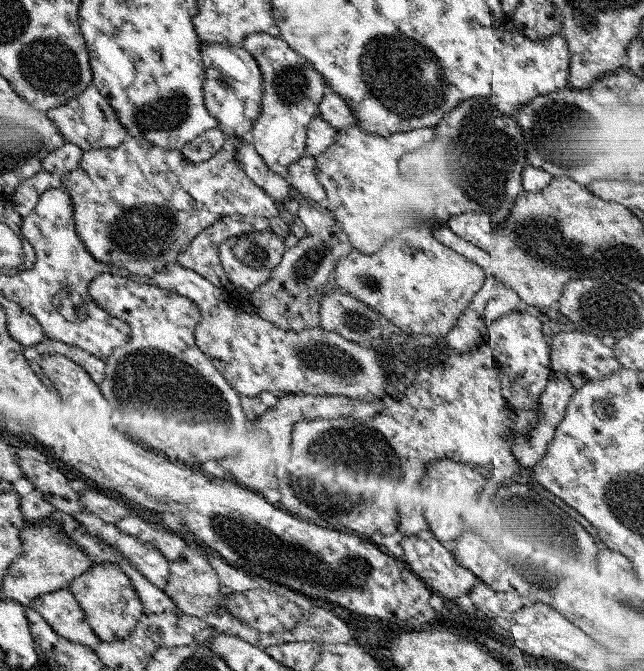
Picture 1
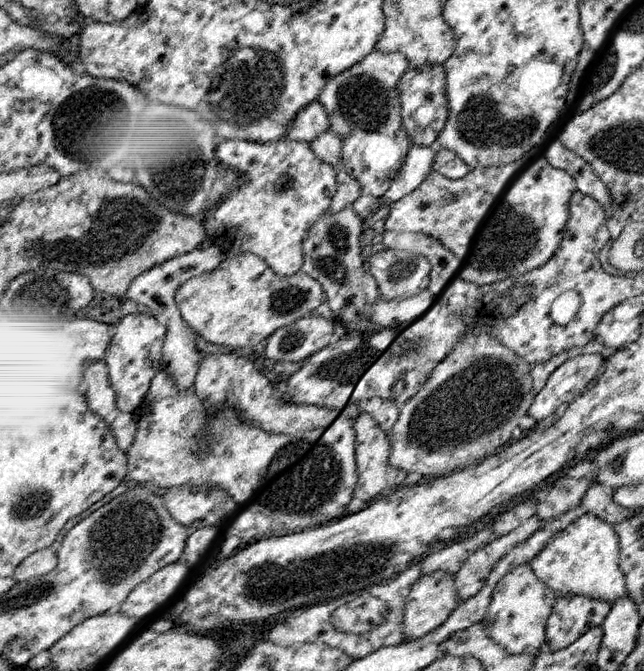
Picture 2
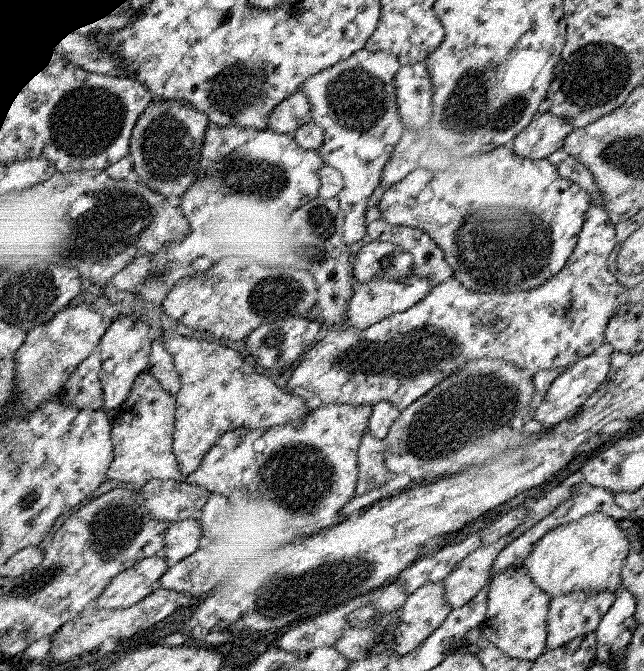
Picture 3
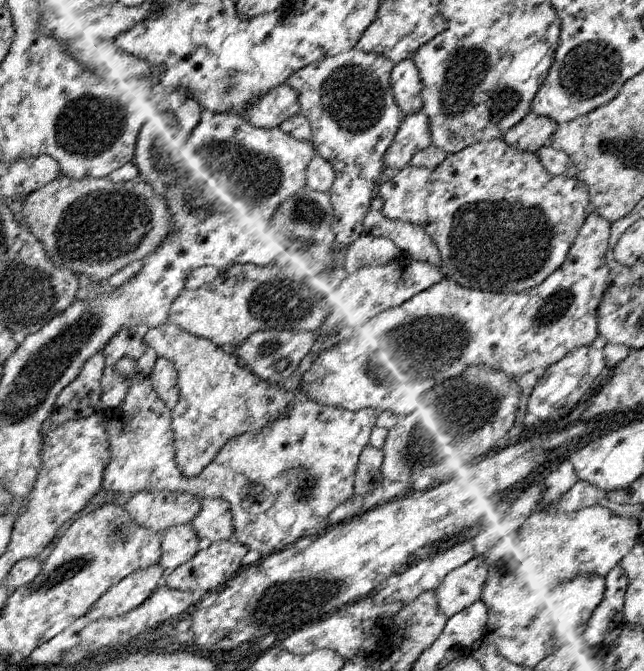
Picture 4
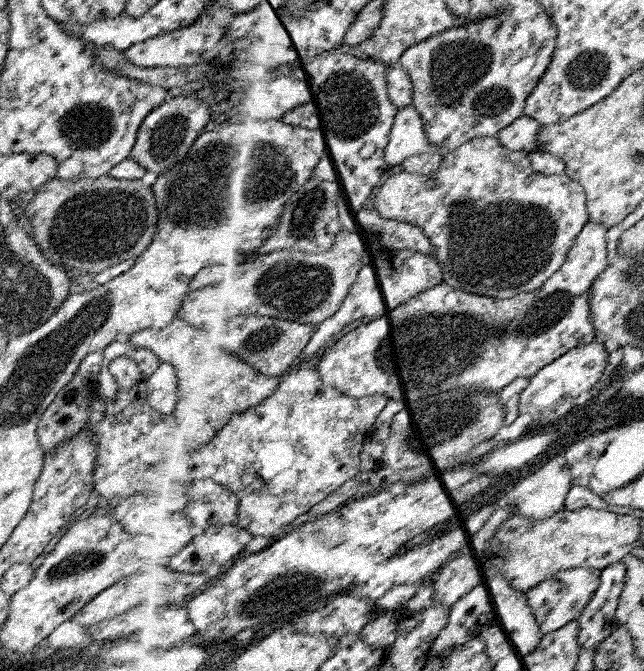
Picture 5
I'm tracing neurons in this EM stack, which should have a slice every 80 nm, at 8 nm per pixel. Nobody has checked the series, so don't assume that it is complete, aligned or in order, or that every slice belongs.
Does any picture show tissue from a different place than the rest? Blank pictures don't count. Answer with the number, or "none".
none

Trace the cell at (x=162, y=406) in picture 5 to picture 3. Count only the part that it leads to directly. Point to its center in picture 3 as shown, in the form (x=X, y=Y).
(x=163, y=369)

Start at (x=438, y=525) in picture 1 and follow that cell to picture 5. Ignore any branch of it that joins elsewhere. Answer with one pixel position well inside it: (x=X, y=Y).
(x=172, y=533)

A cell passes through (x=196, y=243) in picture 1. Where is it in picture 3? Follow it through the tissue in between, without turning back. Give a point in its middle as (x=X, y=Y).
(x=430, y=262)

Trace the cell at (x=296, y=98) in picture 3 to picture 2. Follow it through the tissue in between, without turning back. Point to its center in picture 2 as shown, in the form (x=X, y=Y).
(x=315, y=120)

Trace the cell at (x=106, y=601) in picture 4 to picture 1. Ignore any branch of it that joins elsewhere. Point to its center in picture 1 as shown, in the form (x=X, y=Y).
(x=469, y=552)

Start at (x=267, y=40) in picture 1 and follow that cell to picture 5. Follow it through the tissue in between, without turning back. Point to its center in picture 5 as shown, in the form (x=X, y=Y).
(x=346, y=118)

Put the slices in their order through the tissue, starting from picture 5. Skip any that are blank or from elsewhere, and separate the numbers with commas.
5, 4, 3, 2, 1

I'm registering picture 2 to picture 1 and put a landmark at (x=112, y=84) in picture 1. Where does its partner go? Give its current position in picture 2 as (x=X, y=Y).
(x=549, y=104)

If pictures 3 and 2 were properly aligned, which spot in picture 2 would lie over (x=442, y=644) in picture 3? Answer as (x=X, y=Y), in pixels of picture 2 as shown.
(x=439, y=642)

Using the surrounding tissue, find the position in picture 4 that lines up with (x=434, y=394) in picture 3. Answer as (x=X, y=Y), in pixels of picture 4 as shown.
(x=428, y=391)

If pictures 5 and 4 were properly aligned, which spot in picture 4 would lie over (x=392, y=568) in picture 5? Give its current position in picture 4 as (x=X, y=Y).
(x=385, y=583)

